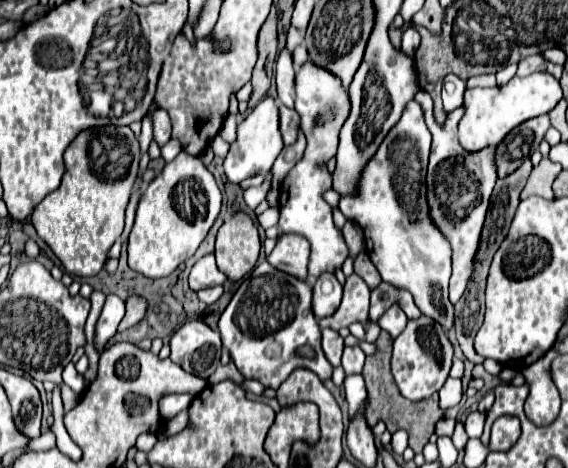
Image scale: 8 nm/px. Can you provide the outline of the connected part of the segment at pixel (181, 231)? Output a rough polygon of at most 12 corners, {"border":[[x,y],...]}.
{"border":[[178,154],[142,192],[128,266],[170,276],[222,206],[200,158]]}

